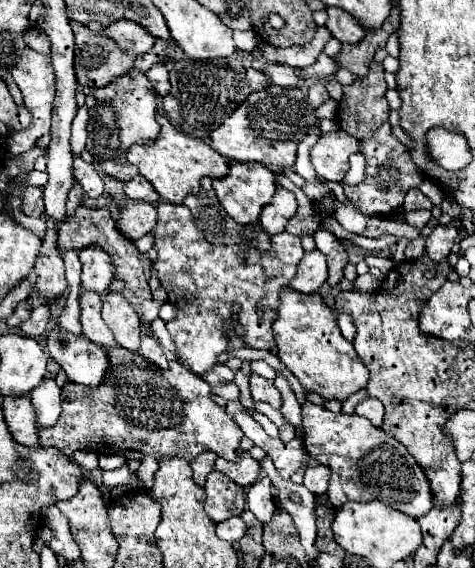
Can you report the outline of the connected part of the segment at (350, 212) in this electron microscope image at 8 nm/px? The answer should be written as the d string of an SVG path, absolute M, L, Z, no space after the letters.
M334 198L334 206L336 206L334 216L336 216L336 220L344 226L344 230L354 232L354 234L360 234L360 232L366 230L368 218L366 218L362 212L358 212L350 202L342 204L342 202L338 202L338 200Z

